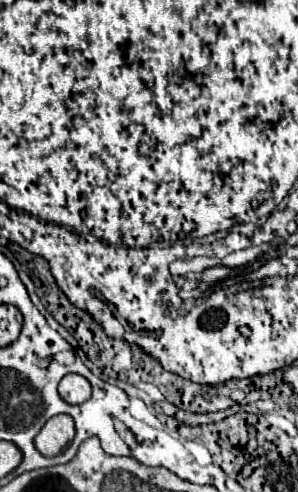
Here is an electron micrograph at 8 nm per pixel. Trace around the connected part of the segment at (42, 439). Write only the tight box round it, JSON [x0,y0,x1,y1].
[34,415,74,457]

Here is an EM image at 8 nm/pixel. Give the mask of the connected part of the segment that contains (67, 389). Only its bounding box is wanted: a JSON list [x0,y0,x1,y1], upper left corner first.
[58,375,92,405]

